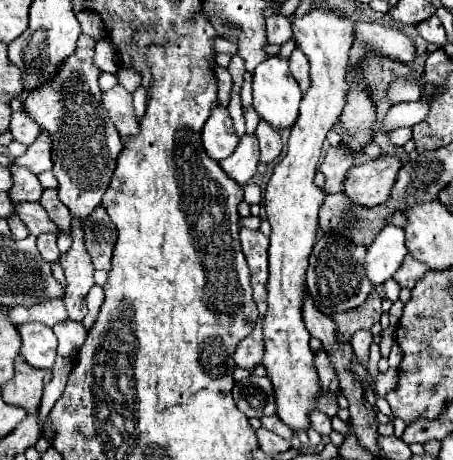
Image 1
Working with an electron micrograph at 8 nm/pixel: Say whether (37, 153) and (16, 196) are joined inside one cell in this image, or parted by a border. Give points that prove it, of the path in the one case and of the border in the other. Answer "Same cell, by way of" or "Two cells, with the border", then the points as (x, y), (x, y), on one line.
Two cells, with the border (13, 164), (28, 168), (30, 169), (30, 171), (32, 171), (32, 173), (34, 173), (34, 175), (38, 176)

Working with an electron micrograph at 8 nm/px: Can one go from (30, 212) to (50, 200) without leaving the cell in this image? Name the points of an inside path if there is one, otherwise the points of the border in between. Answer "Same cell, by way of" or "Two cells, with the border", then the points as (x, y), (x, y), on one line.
Two cells, with the border (39, 202), (44, 206), (44, 209), (46, 209), (48, 215), (52, 218), (53, 224), (57, 225), (59, 232)

